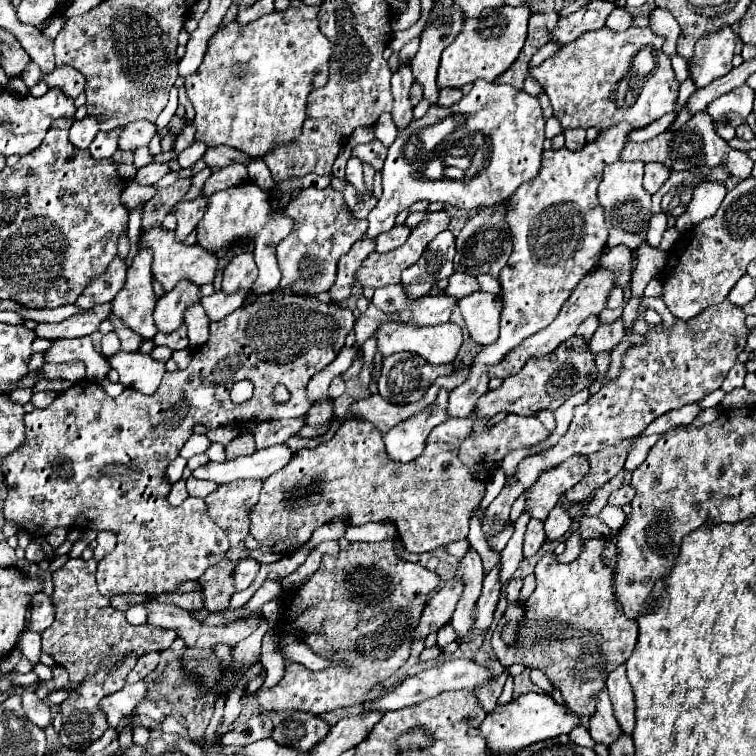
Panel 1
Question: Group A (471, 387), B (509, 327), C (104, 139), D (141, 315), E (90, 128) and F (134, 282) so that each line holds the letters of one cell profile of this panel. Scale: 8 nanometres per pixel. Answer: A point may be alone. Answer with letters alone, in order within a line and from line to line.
A B
C
D F
E

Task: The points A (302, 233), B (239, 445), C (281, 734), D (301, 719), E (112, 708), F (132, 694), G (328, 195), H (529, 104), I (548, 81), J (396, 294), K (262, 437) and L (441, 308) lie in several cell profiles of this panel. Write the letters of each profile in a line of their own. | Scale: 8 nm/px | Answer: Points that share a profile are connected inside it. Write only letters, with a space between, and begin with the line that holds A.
A G
B
C D
E F
H
I
J L
K

